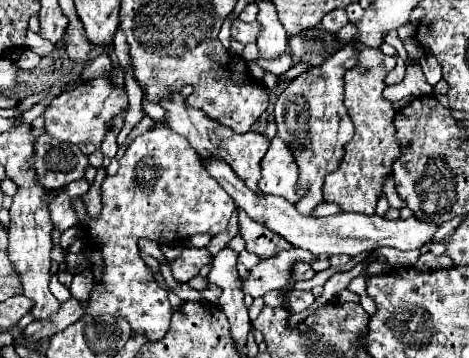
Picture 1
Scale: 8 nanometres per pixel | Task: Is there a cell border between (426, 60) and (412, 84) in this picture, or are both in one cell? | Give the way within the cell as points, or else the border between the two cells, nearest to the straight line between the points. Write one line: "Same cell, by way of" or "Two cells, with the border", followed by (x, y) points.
Two cells, with the border (418, 59), (421, 68), (423, 69), (425, 78), (427, 79), (427, 82), (432, 87), (434, 87)

